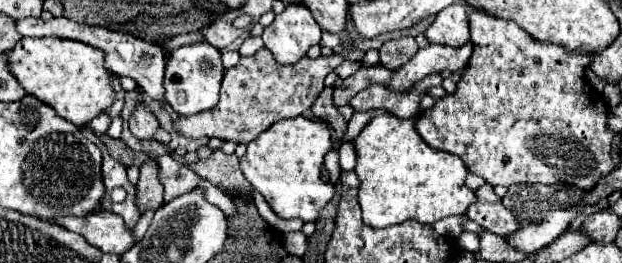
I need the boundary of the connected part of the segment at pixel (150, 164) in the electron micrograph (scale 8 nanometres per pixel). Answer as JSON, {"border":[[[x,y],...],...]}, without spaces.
{"border":[[[149,155],[141,165],[141,175],[137,183],[137,207],[139,211],[159,209],[163,205],[163,183],[159,179],[159,165],[155,155]]]}

